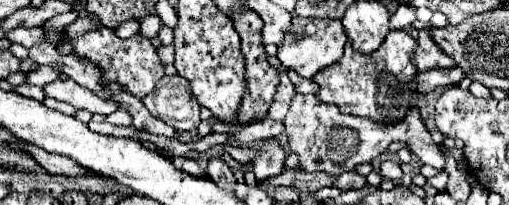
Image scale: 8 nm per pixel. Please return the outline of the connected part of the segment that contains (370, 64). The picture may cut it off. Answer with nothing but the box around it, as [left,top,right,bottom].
[313,31,417,123]

